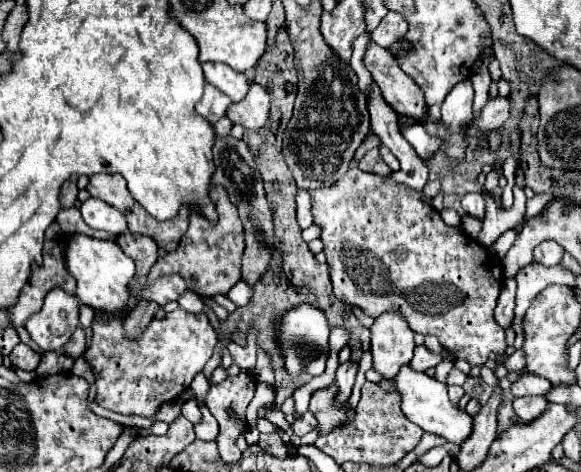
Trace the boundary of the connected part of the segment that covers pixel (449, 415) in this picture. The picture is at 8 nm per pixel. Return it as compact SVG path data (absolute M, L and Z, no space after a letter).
M409 364L401 366L399 374L391 380L387 380L393 384L395 392L401 394L401 406L403 406L403 414L417 426L421 426L425 432L433 432L443 436L449 442L455 444L463 444L467 440L467 436L471 434L471 416L459 408L455 408L449 398L447 398L447 386L437 382L435 378L427 376L425 372L417 372L413 370Z

